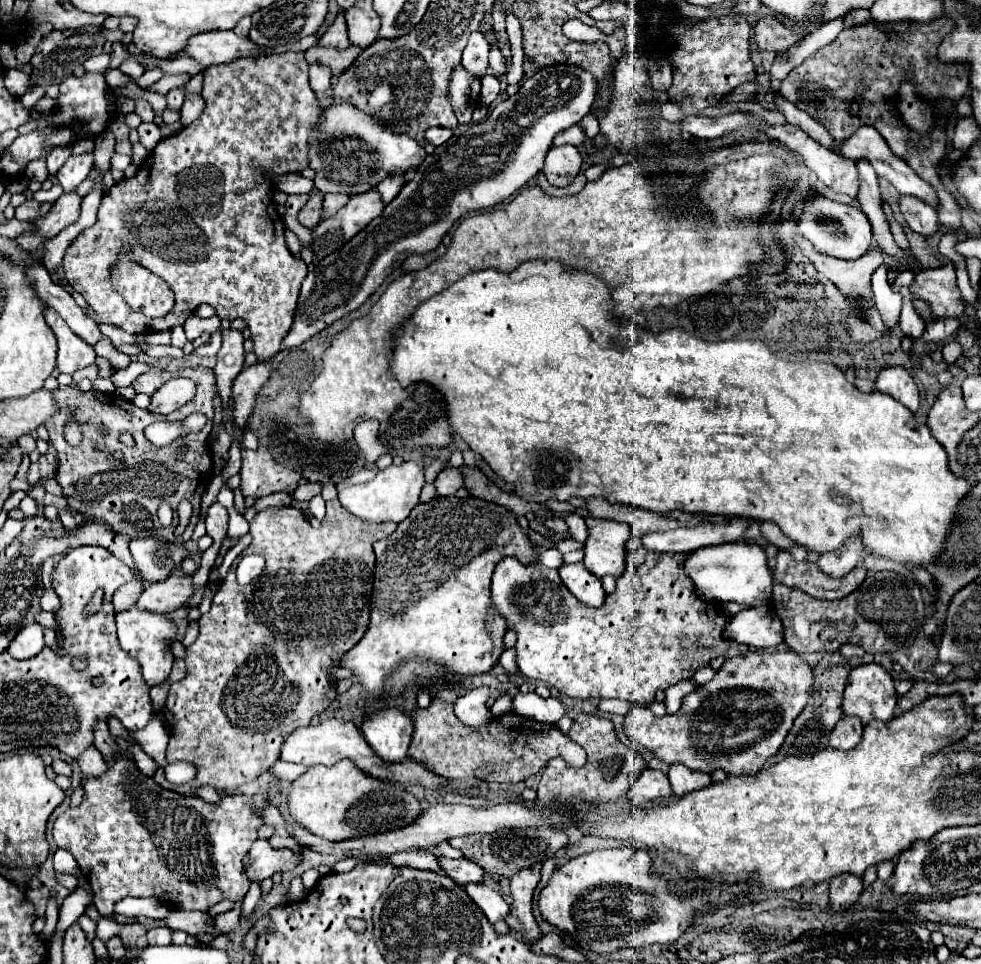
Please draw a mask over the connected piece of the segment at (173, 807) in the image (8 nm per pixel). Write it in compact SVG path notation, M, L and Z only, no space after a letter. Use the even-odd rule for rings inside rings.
M118 758L100 778L84 778L84 802L78 808L66 810L54 822L54 840L60 848L70 850L94 892L94 906L102 918L114 914L114 904L126 896L166 900L180 910L206 912L212 904L230 898L240 902L250 880L244 872L242 858L258 838L258 828L264 824L252 798L244 794L226 794L216 804L208 804L198 796L182 796L160 788L152 778L140 774L128 758Z

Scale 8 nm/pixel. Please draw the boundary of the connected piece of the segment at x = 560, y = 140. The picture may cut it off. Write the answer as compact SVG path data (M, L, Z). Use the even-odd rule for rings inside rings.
M576 124L576 126L570 126L568 130L564 130L564 132L558 132L556 136L554 136L554 142L552 142L552 146L562 146L562 144L572 144L572 146L578 146L578 144L582 144L584 142L584 132L582 132L582 128Z

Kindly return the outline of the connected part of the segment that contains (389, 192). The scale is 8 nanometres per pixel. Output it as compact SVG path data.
M404 174L402 176L390 176L386 180L382 180L376 190L382 194L382 200L384 204L390 204L394 200L394 196L398 196L398 192L402 190L404 186Z

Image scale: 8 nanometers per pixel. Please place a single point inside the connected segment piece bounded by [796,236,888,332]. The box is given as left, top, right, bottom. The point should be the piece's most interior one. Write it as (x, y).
(852, 277)

